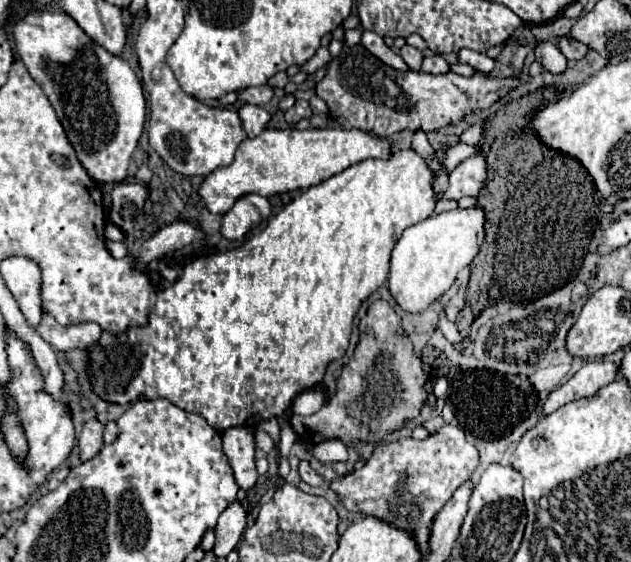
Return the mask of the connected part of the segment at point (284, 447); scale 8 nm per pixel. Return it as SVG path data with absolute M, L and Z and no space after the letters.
M286 421L284 429L282 429L282 441L280 441L280 475L286 477L288 475L288 451L290 447L296 443L296 433L292 429L292 425Z

